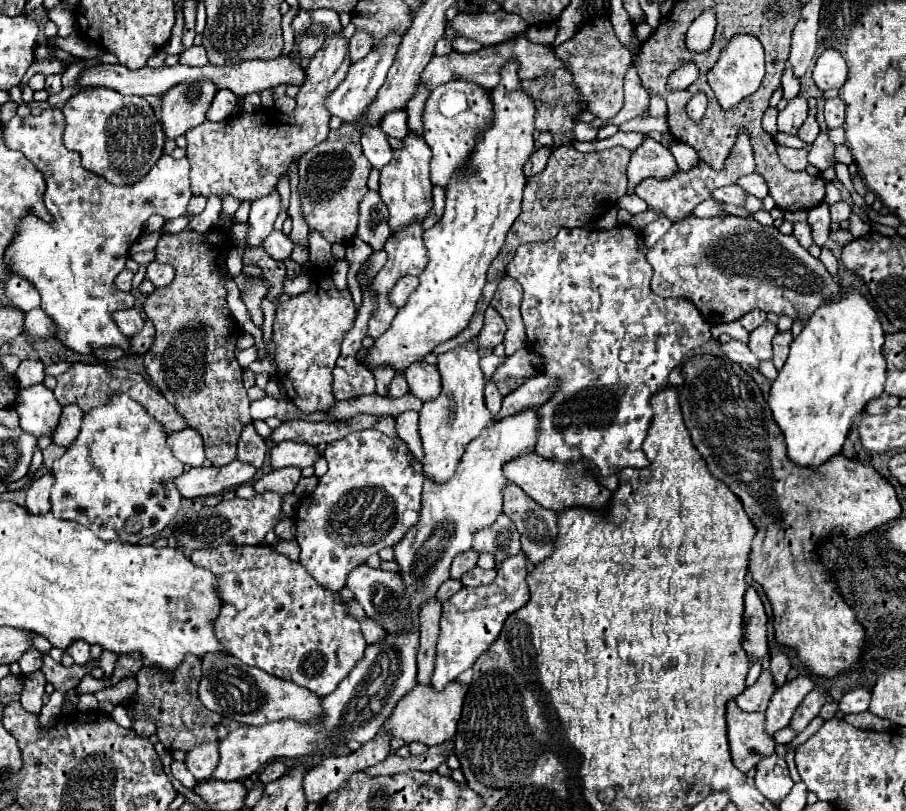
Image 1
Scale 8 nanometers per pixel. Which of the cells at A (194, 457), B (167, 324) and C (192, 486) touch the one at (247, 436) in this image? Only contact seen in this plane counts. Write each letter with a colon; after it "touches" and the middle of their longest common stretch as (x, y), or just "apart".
A: apart
B: touches (238, 438)
C: touches (247, 462)

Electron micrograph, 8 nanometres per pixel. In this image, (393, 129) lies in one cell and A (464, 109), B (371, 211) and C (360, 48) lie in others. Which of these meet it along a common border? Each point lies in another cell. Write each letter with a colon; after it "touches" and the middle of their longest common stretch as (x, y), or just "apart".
A: apart
B: apart
C: apart

